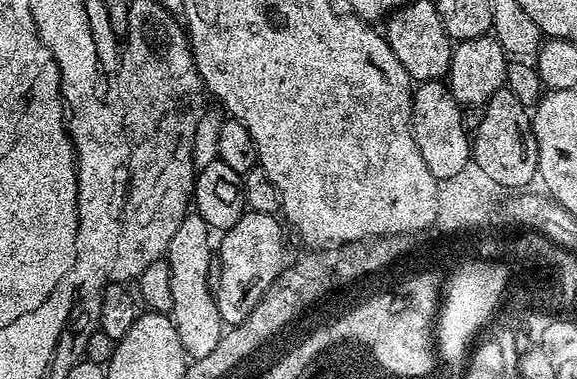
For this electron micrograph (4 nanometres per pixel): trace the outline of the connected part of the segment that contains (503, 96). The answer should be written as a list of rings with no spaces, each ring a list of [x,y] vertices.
[[[506,86],[500,91],[493,93],[489,101],[481,108],[483,116],[479,119],[475,131],[473,127],[473,138],[471,139],[471,157],[474,166],[485,173],[490,180],[497,185],[507,186],[512,189],[527,189],[531,182],[536,182],[539,173],[539,154],[537,153],[537,141],[535,140],[535,130],[531,124],[532,112]]]

